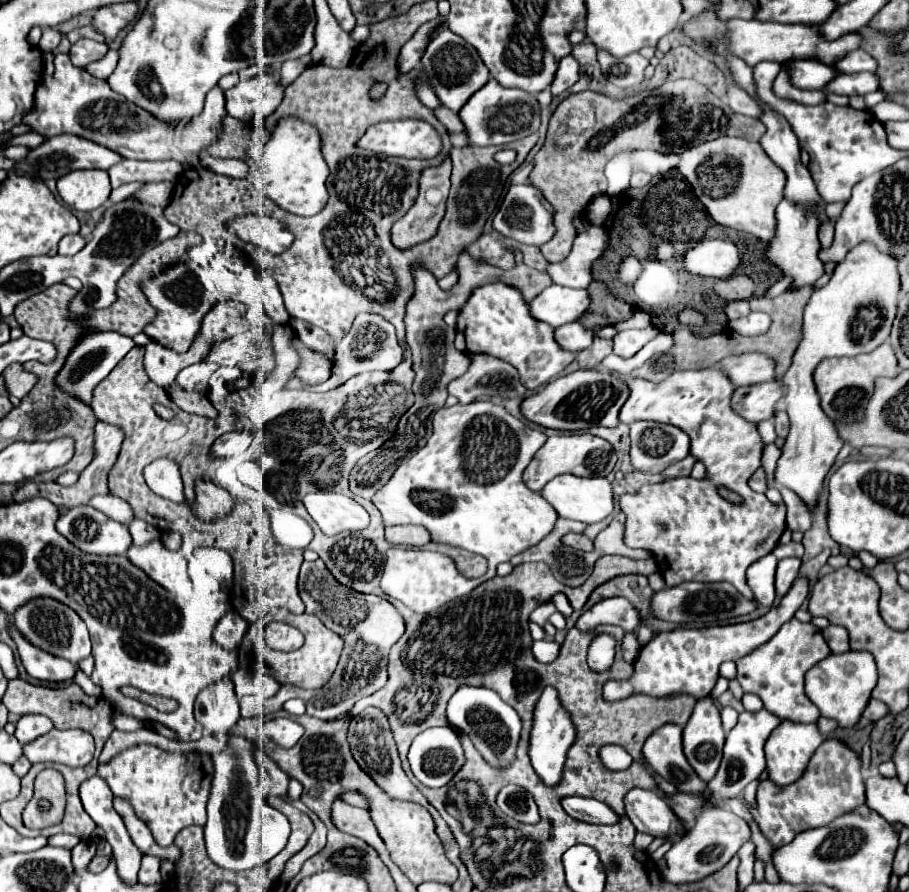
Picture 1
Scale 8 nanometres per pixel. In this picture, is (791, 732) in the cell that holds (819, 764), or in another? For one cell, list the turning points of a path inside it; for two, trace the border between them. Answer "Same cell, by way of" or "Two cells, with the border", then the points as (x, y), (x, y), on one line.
Two cells, with the border (769, 778), (776, 785), (786, 786), (794, 784), (794, 781), (797, 781), (802, 776), (812, 755), (825, 741), (825, 738)

